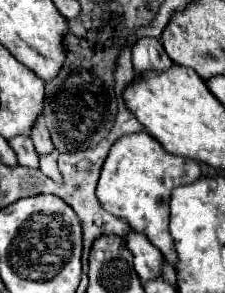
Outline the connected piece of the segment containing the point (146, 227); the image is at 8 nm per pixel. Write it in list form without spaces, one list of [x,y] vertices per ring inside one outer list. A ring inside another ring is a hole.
[[[145,131],[123,135],[111,145],[111,151],[101,169],[97,199],[115,217],[127,221],[133,229],[145,233],[149,241],[167,257],[171,265],[177,263],[173,253],[173,239],[169,237],[169,195],[175,187],[195,183],[201,177],[199,163],[195,159],[179,157],[161,149],[161,145],[147,137]]]

